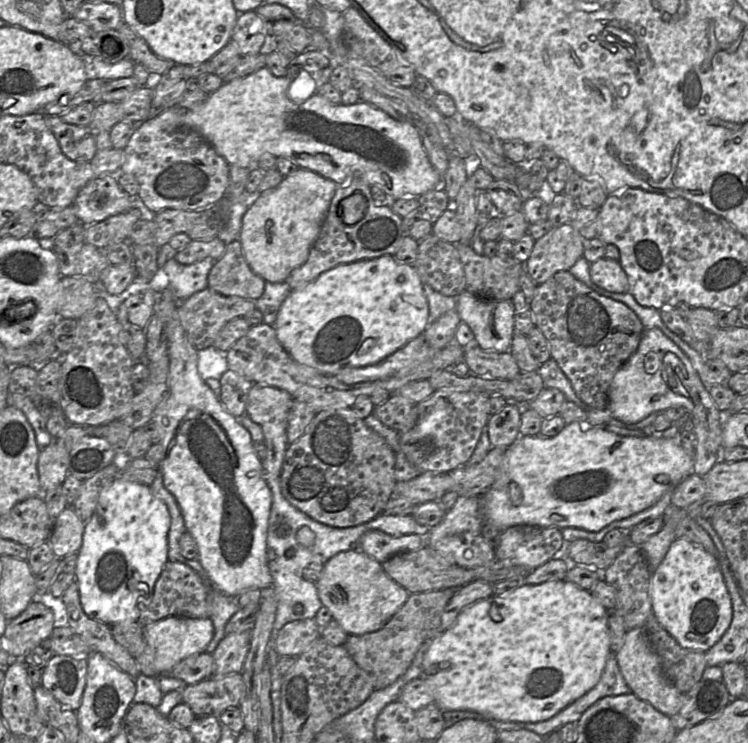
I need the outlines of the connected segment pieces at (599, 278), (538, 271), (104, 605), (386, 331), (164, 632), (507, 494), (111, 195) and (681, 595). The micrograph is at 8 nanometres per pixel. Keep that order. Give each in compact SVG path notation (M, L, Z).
M602 257L590 263L590 277L592 282L614 293L629 291L629 280L619 261Z
M571 224L553 227L535 241L525 262L525 272L536 285L540 285L557 272L569 271L583 257L583 252L584 239Z
M120 475L102 488L95 513L86 522L82 545L77 552L75 580L79 584L81 606L87 616L108 625L138 622L140 603L152 594L168 562L170 524L171 516L166 504L153 494L149 486Z
M383 255L370 260L359 260L341 264L320 274L315 280L301 288L294 289L282 303L274 329L276 337L293 360L301 365L314 368L326 375L336 375L346 368L358 368L376 364L422 334L428 326L429 304L424 295L422 280L414 266L397 261L392 255Z
M166 617L144 627L144 639L152 651L158 674L166 674L183 659L205 652L214 636L213 622L209 618Z
M586 422L566 424L563 430L551 438L536 436L520 436L510 447L506 448L498 476L489 490L480 496L485 523L499 531L515 525L531 525L545 528L579 528L589 532L598 532L614 521L628 518L654 505L668 490L675 488L686 477L693 473L694 456L684 450L680 438L664 438L661 436L620 436L607 431L604 426L592 426Z
M116 175L98 176L78 193L72 207L84 226L126 212L138 205L137 197L128 195L118 184Z
M685 538L676 539L670 545L664 559L652 572L651 602L652 614L659 624L681 647L695 652L708 651L722 637L732 621L731 596L726 587L719 561L714 555Z

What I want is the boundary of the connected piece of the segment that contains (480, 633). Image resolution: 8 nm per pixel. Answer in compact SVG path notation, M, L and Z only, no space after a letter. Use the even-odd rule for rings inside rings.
M566 580L547 581L538 585L523 582L523 585L505 595L492 595L465 608L449 629L433 638L428 643L423 657L421 678L431 687L435 697L434 703L442 711L472 711L498 721L537 723L554 717L591 690L601 678L609 653L607 609L598 603L588 590Z

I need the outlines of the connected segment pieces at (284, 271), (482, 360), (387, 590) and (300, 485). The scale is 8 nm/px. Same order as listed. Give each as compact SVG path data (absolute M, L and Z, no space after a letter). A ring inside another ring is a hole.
M299 168L284 177L276 188L256 194L254 202L248 207L242 218L239 239L245 259L254 273L267 282L284 282L294 269L307 261L310 250L320 234L337 187L338 185L334 181L314 171Z
M478 345L463 348L464 362L474 376L512 380L521 372L510 351L505 353L486 351Z
M359 549L343 551L329 559L315 584L323 606L349 635L364 635L381 629L410 595L385 573L381 563Z
M351 408L325 409L316 412L303 435L289 444L283 460L280 487L285 499L312 519L333 527L353 527L383 512L396 483L394 465L392 448Z

